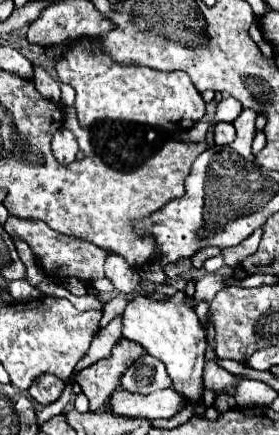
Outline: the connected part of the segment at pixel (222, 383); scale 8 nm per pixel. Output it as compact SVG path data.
M207 361L205 363L205 373L203 373L203 379L205 379L205 389L213 389L213 391L225 391L225 389L231 389L233 385L237 385L237 379L225 371L223 367L219 367L215 361Z

